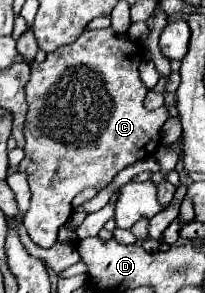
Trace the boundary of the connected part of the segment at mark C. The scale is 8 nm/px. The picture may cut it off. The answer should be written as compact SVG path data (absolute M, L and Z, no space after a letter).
M115 29L85 31L75 45L59 47L47 53L43 63L31 63L31 79L27 91L27 121L25 121L25 159L19 171L27 175L31 187L31 207L23 215L23 223L35 245L49 249L57 241L57 231L71 217L71 201L87 187L105 189L113 177L133 165L135 161L153 157L161 145L161 127L167 121L167 109L149 111L143 105L147 87L139 77L139 63L143 60L141 45L133 43L127 33L115 33Z

